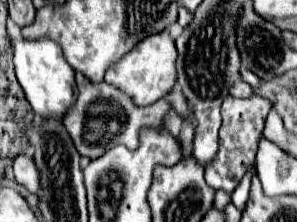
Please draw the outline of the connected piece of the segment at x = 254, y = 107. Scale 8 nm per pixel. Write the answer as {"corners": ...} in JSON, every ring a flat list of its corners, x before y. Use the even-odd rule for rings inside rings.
{"corners":[[254,93,246,99,240,97,232,97,228,95,222,101,222,127,220,127,220,149,216,159,206,167,206,183,212,189,222,189,228,195,236,189,236,185,240,183,242,175,246,173,246,157,254,157,258,151,258,139,262,137,262,127,264,127,264,119,270,111,272,103]]}

